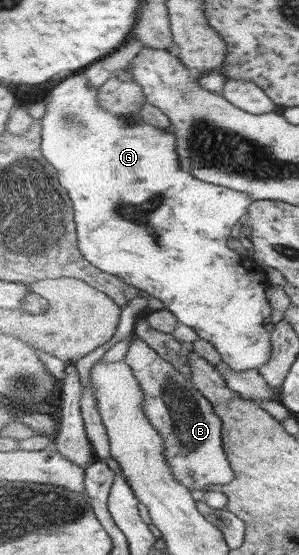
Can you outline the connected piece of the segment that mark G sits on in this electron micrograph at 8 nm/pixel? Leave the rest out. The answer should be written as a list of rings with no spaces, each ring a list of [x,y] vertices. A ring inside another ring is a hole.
[[[76,73],[74,77],[68,77],[66,81],[62,81],[62,85],[58,83],[45,99],[47,103],[45,115],[42,117],[41,124],[43,127],[43,152],[44,157],[53,164],[59,174],[59,181],[62,181],[64,189],[67,189],[73,204],[75,205],[75,220],[79,233],[79,248],[88,261],[92,262],[102,271],[116,275],[126,283],[132,284],[136,289],[142,291],[144,295],[152,296],[160,299],[165,305],[165,309],[172,311],[176,315],[176,319],[182,324],[192,327],[198,336],[210,343],[220,351],[223,362],[234,371],[246,371],[252,369],[264,368],[270,359],[272,359],[272,339],[270,339],[270,331],[264,329],[264,321],[266,317],[272,315],[272,305],[268,305],[268,297],[266,297],[266,289],[269,287],[266,273],[258,269],[258,265],[250,257],[242,257],[236,254],[230,247],[230,235],[234,225],[240,222],[244,216],[248,215],[253,199],[249,193],[239,192],[221,185],[212,185],[206,183],[200,178],[194,177],[192,173],[180,173],[180,159],[176,153],[177,137],[169,131],[169,129],[160,129],[148,122],[142,122],[135,116],[126,116],[115,114],[104,106],[98,100],[99,88],[90,86],[90,81],[85,74]],[[250,335],[258,335],[260,339],[238,339],[238,337],[250,337]]]

